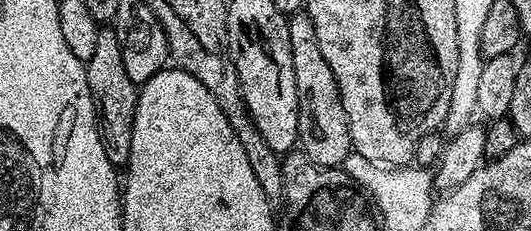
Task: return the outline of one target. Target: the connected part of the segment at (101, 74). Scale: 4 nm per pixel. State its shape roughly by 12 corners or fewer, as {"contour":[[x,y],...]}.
{"contour":[[98,28],[84,70],[112,165],[128,160],[138,89],[115,28]]}

